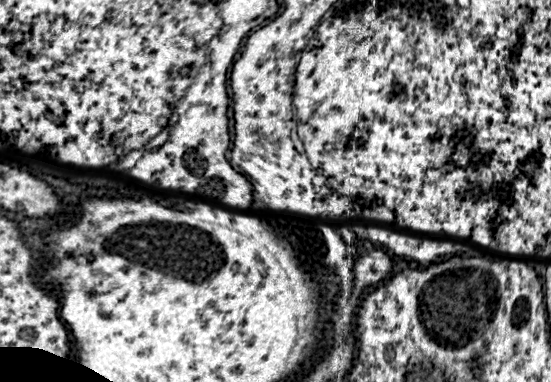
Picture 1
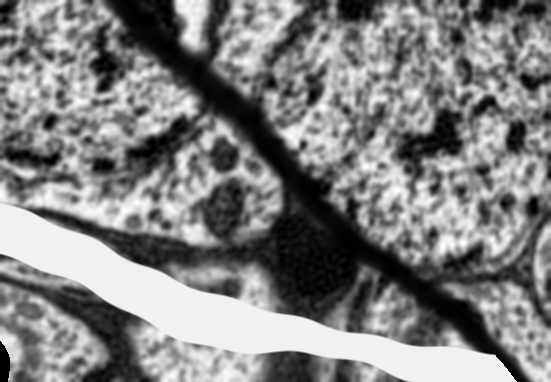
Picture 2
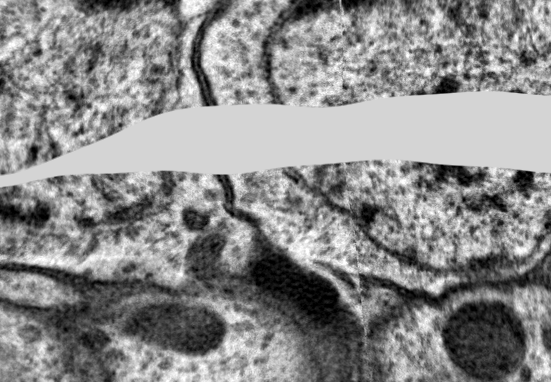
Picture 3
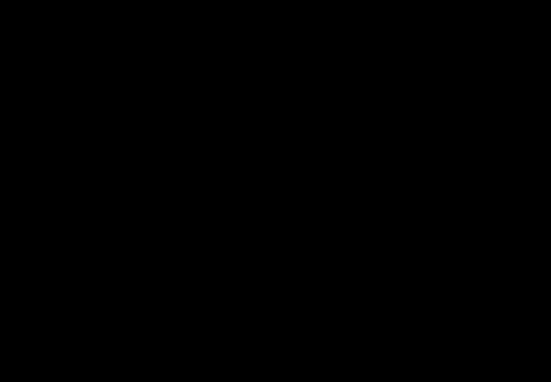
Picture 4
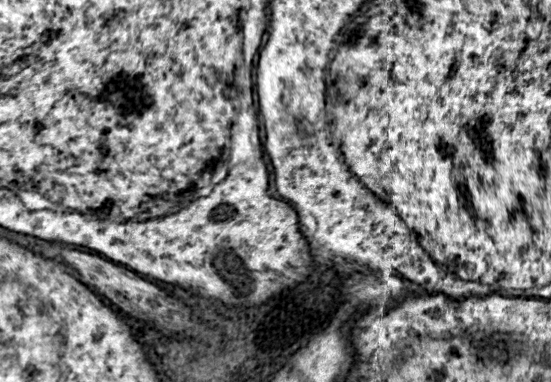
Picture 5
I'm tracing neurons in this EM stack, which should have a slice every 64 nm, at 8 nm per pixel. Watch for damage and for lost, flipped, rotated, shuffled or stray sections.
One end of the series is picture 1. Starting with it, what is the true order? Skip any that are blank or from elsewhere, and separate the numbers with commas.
1, 3, 2, 5

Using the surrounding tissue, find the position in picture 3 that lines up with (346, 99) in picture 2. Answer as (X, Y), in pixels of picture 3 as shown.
(354, 64)

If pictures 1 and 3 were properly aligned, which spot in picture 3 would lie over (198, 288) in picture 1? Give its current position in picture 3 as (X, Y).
(205, 354)

